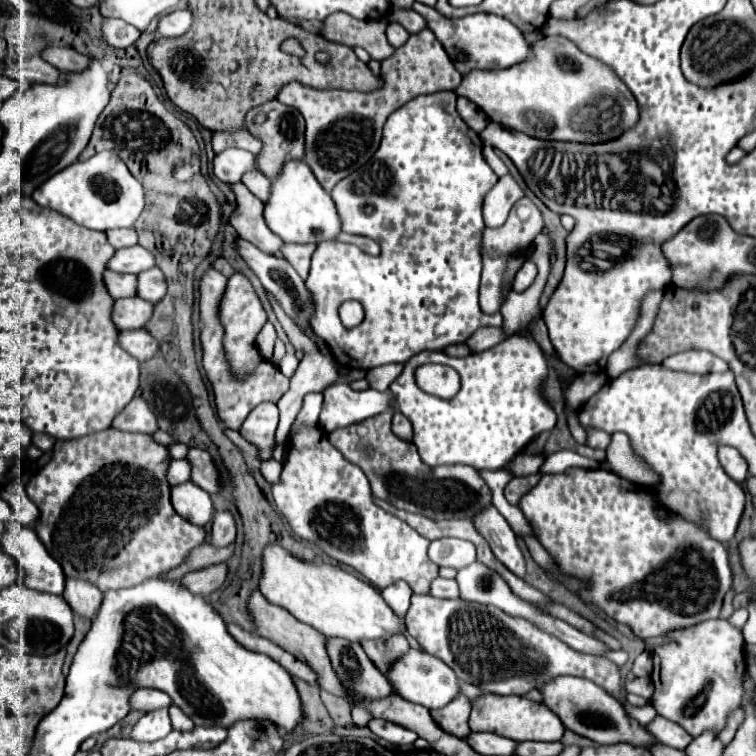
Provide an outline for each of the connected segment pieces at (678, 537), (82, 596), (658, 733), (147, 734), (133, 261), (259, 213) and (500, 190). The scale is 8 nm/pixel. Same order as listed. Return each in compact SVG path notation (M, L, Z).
M569 468L557 476L543 476L539 484L523 496L519 508L559 568L565 574L591 582L591 588L579 594L581 600L593 602L617 622L629 624L637 636L651 638L675 628L719 618L723 596L729 592L733 580L727 548L723 542L711 538L701 524L667 510L655 490L641 488L609 470Z
M67 578L63 598L69 602L69 606L75 610L75 614L83 614L91 620L95 616L95 612L99 610L103 594L99 588L95 588L95 584L87 582L87 580Z
M657 716L651 724L647 724L647 730L653 732L655 740L657 742L663 742L663 744L669 744L677 750L685 750L689 746L689 742L693 740L691 734L687 734L683 728L679 728L679 724L663 718L663 716Z
M161 708L161 710L153 710L141 716L131 730L131 738L135 742L155 742L155 740L165 738L171 730L173 728L171 728L169 712L167 708Z
M139 244L131 246L131 248L117 250L115 256L109 260L109 268L113 272L139 274L139 272L145 272L153 266L155 266L155 256L151 256L151 252L147 252L147 248L143 248Z
M241 182L231 186L235 196L237 196L237 210L231 214L229 224L239 232L239 236L251 244L255 244L259 250L267 252L267 254L281 254L281 246L283 240L279 240L279 236L275 236L265 218L263 218L263 208L265 204L255 198Z
M509 174L499 178L499 182L489 190L489 194L485 196L485 202L483 202L485 226L489 226L489 228L503 226L513 202L517 202L521 198L521 194L523 194L523 190Z

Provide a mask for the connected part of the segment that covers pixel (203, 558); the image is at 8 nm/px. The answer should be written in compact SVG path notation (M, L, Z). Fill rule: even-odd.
M203 544L199 548L195 548L187 562L181 564L179 568L171 570L167 574L167 578L171 580L179 580L183 578L183 574L191 572L191 570L199 570L199 568L205 568L205 566L211 566L211 564L219 564L219 562L227 562L231 556L233 556L233 550L235 550L235 544L229 544L227 548L215 548L211 544Z

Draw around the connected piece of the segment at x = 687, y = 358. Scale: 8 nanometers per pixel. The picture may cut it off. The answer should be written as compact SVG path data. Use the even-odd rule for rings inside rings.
M687 350L675 356L669 356L663 360L663 366L671 370L683 370L683 372L697 372L697 374L707 374L707 372L723 372L727 370L727 362L721 360L719 356L703 350Z

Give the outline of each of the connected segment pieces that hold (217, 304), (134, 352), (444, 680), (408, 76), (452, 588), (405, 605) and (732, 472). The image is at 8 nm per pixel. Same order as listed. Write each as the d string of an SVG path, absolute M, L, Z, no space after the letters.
M207 270L205 276L201 278L201 344L203 344L203 368L207 372L209 382L213 384L215 392L215 404L217 404L217 414L223 420L223 424L231 430L239 430L247 414L259 406L261 402L277 402L285 390L289 388L289 378L275 368L275 364L269 364L267 360L261 360L253 372L249 372L245 378L237 378L233 374L233 368L229 366L229 360L225 358L225 348L223 348L223 336L225 328L219 318L221 310L221 298L227 288L227 278L217 272L217 270Z
M127 330L119 334L119 344L139 362L153 358L159 352L159 342L147 330Z
M409 650L403 658L395 660L391 664L391 672L389 672L389 682L393 684L395 692L399 696L403 696L405 700L413 700L415 704L421 704L429 710L437 710L437 708L445 708L455 696L459 696L461 688L459 688L459 678L455 676L455 672L439 658L427 654L427 652L419 652L419 650Z
M429 28L421 30L419 34L411 34L391 58L383 60L381 76L385 84L369 94L347 90L315 90L299 82L289 82L279 92L279 102L297 108L307 122L305 162L311 166L315 178L327 192L331 192L339 180L361 168L377 152L381 130L389 114L419 94L455 90L463 80L449 60L443 44Z
M435 578L431 582L431 590L429 590L431 596L435 598L457 598L459 596L459 586L455 580L447 580L447 578Z
M399 580L391 586L387 586L385 590L381 590L385 602L391 606L391 610L397 614L397 616L405 616L407 610L409 610L409 600L411 600L411 586L405 582L405 580Z
M721 446L719 448L719 462L723 464L723 470L735 480L735 482L743 482L747 478L747 462L743 460L743 456L731 448L731 446Z

